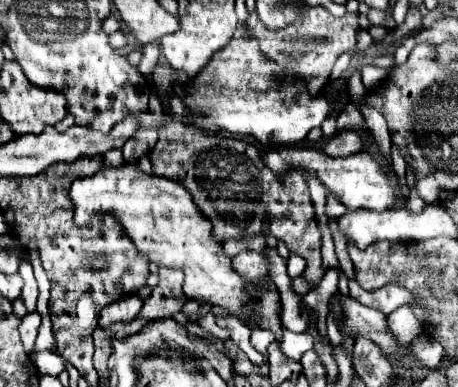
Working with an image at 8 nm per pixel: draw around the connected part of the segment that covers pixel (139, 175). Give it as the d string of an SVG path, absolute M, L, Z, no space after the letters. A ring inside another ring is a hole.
M124 163L122 167L104 167L94 177L76 179L72 183L70 199L76 205L76 225L82 225L96 213L114 215L142 255L146 255L160 267L164 265L170 269L180 269L186 275L186 299L224 307L242 323L248 323L246 319L258 315L262 321L260 327L270 329L276 335L276 341L280 341L280 295L274 283L268 279L268 275L256 281L248 281L232 267L232 257L212 235L212 223L206 219L200 207L194 205L190 191L184 189L180 183L158 175L146 175L138 169L138 165ZM262 285L270 285L270 289L262 295L248 293L250 287Z

